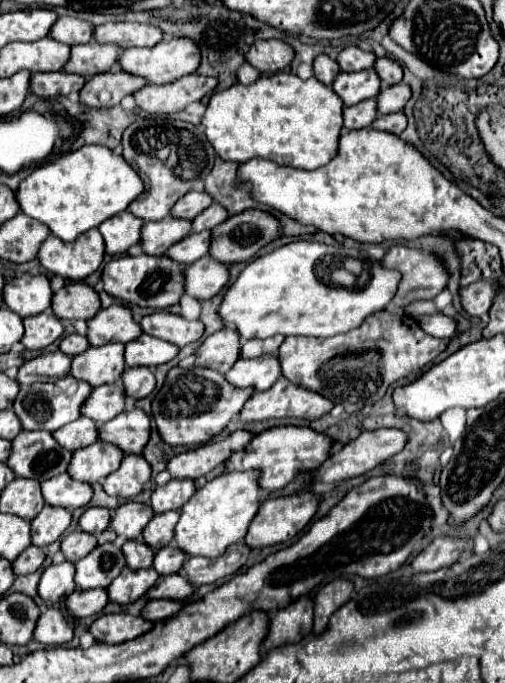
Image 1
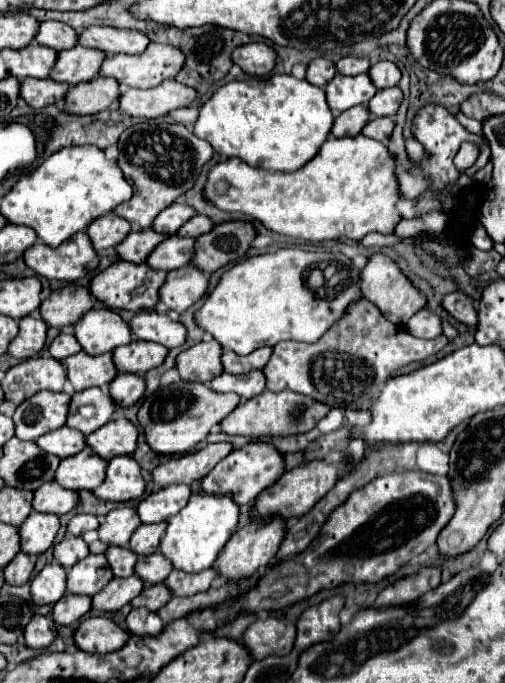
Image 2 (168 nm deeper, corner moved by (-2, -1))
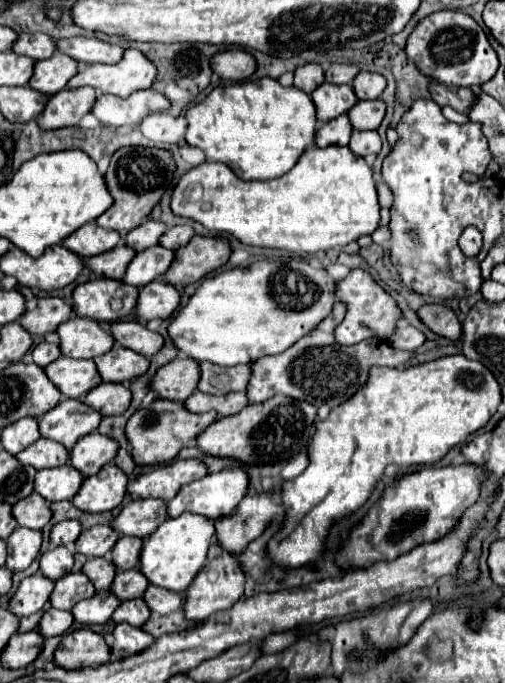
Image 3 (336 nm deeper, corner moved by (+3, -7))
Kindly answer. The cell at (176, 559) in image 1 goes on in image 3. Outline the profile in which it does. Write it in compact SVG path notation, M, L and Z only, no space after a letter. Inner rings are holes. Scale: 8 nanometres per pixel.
M131 569L131 571L117 571L115 581L111 583L109 591L119 597L119 601L129 601L135 597L141 597L141 593L149 587L147 579L143 577L143 573L139 569Z

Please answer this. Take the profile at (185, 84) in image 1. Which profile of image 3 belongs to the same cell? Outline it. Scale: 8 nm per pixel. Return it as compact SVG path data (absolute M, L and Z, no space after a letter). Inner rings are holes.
M145 89L145 91L135 91L127 99L101 95L95 101L91 113L105 127L121 127L121 125L139 123L143 117L147 117L147 113L167 111L167 109L169 109L169 101L163 93Z

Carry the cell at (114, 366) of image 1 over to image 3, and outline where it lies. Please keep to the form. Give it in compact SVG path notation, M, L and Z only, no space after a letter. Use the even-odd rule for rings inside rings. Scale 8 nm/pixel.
M63 355L55 359L55 363L47 365L45 373L53 385L71 399L81 399L83 393L89 393L95 385L101 383L93 361L79 361Z

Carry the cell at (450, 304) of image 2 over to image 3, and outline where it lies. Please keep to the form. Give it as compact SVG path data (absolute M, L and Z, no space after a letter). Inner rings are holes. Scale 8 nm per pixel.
M423 305L417 309L419 321L429 327L433 333L457 341L461 339L461 323L457 321L455 313L445 305Z

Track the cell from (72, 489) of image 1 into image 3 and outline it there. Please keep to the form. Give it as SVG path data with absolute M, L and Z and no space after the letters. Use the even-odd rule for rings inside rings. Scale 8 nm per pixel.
M31 493L31 497L17 501L11 513L17 525L27 529L37 529L37 531L41 531L43 525L47 525L51 519L51 509L45 505L45 499L39 497L39 493Z

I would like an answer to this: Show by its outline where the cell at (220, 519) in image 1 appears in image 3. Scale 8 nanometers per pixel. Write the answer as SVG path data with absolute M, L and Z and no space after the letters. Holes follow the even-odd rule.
M181 513L175 519L167 519L151 537L143 541L143 549L139 555L139 571L147 577L151 585L175 593L185 593L185 589L191 585L191 581L195 579L195 575L199 573L207 559L213 535L215 535L213 523L197 513Z

